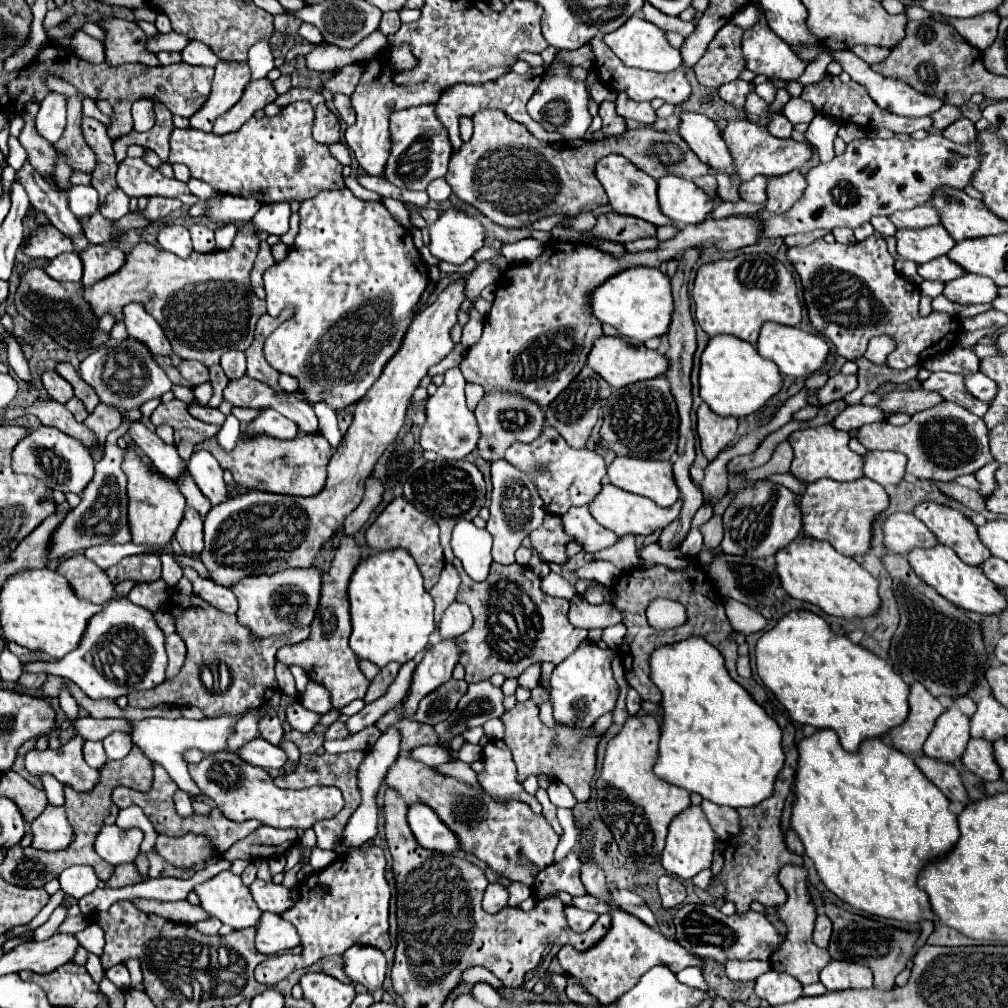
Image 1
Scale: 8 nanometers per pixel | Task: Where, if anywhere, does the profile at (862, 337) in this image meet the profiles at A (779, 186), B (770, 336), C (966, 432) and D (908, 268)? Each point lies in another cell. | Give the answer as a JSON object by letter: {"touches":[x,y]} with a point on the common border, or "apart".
{"A":"apart","B":{"touches":[825,338]},"C":"apart","D":{"touches":[902,275]}}

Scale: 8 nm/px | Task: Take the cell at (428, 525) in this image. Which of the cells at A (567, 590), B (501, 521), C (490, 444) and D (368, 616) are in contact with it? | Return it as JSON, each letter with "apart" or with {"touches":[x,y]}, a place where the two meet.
{"A":"apart","B":"apart","C":"apart","D":{"touches":[414,561]}}

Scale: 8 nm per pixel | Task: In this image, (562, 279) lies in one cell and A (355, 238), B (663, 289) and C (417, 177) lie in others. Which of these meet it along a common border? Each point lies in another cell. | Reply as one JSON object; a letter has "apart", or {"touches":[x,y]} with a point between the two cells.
{"A":"apart","B":{"touches":[606,280]},"C":"apart"}

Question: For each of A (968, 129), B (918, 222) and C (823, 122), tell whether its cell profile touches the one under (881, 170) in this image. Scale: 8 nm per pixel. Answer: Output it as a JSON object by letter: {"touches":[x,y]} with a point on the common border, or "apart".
{"A":{"touches":[957,142]},"B":{"touches":[910,208]},"C":{"touches":[829,161]}}

